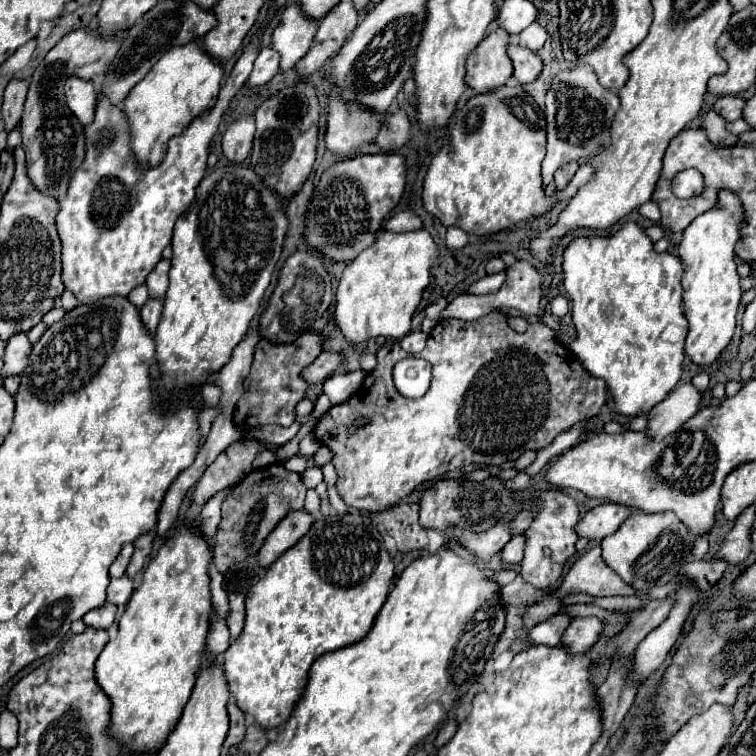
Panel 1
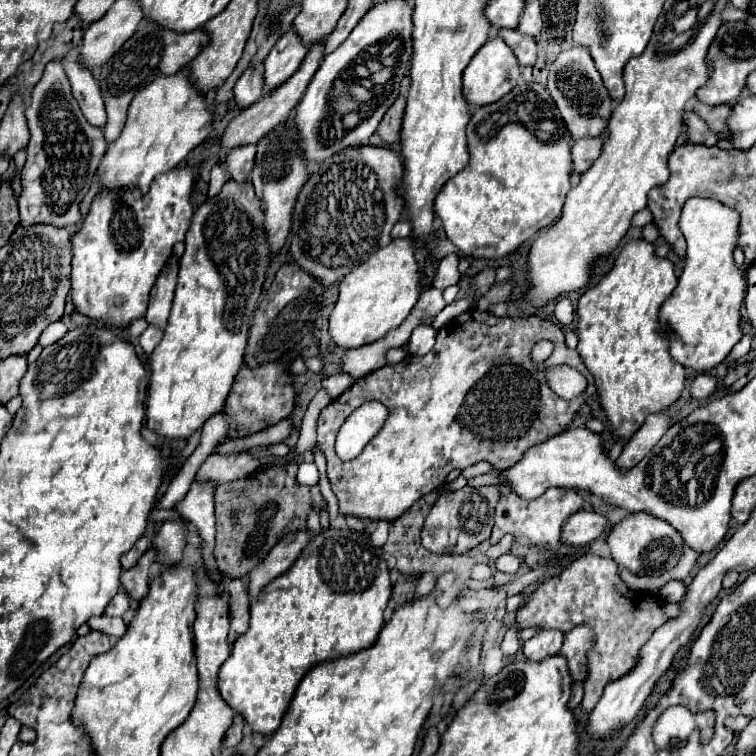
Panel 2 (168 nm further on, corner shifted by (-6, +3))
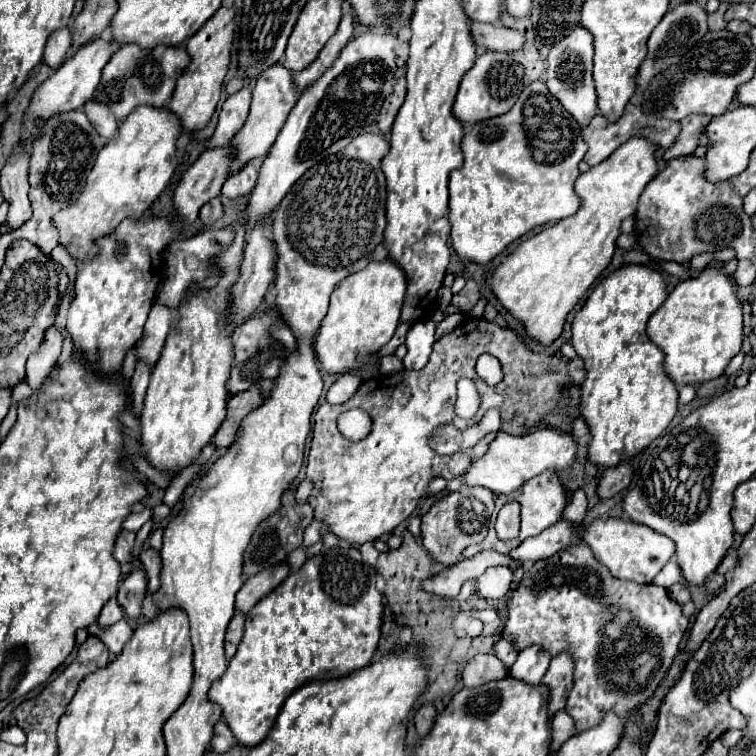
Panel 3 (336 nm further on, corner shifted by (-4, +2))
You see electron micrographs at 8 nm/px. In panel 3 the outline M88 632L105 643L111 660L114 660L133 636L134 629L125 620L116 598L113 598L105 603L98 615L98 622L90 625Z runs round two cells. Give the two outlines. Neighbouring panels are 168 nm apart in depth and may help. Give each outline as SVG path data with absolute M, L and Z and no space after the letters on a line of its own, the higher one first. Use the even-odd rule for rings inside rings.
M113 598L105 603L100 615L98 615L98 625L101 628L107 628L122 618L124 618L123 610L119 606L116 598Z
M122 618L107 628L101 628L98 622L93 623L88 628L88 632L90 635L97 636L98 639L101 639L101 641L105 643L111 660L114 660L117 658L117 655L121 654L126 643L128 643L129 639L133 636L134 629L129 626L125 618Z

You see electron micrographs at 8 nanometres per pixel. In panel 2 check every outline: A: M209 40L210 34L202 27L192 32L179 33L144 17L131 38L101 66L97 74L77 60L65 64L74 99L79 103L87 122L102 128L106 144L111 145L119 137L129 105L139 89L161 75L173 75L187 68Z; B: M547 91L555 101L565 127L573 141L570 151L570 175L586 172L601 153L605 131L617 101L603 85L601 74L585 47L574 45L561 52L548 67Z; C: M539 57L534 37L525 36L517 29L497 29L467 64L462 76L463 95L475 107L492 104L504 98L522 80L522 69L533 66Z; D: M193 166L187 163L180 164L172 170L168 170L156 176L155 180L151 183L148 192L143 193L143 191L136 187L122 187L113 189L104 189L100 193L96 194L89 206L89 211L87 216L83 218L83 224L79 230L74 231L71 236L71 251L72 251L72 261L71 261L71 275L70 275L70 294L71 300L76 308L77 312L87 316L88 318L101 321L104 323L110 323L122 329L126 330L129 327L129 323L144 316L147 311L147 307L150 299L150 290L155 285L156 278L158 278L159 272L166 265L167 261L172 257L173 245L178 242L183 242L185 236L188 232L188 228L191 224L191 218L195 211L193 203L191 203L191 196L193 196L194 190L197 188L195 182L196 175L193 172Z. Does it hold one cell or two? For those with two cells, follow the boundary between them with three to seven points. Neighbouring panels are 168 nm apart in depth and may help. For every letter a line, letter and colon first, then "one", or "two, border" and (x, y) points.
A: two, border (96, 74), (106, 113), (106, 122), (102, 127)
B: two, border (604, 135), (580, 137), (573, 143)
C: two, border (495, 33), (513, 52), (518, 64), (522, 68)
D: one

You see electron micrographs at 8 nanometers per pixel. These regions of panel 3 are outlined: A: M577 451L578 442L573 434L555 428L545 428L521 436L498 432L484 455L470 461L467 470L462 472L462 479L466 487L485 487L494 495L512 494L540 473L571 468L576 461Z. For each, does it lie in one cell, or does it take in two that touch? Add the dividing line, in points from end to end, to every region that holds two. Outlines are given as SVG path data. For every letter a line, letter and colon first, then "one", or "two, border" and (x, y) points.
A: one

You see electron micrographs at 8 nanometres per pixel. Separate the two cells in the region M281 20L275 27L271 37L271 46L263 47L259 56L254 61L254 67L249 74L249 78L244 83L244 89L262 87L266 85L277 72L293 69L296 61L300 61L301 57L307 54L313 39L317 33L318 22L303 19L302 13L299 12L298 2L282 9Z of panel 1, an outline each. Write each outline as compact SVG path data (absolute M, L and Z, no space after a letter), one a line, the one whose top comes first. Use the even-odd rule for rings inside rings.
M298 2L282 9L281 20L271 37L271 46L280 56L279 72L293 69L307 54L317 33L318 22L303 19Z
M263 47L254 61L254 67L249 78L244 83L244 89L262 87L279 72L280 56L272 47Z

